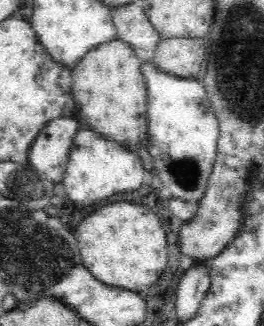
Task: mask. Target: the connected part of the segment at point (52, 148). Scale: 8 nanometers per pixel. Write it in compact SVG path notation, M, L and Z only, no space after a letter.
M58 117L39 130L27 152L27 162L37 174L55 184L62 181L79 125L77 117Z

